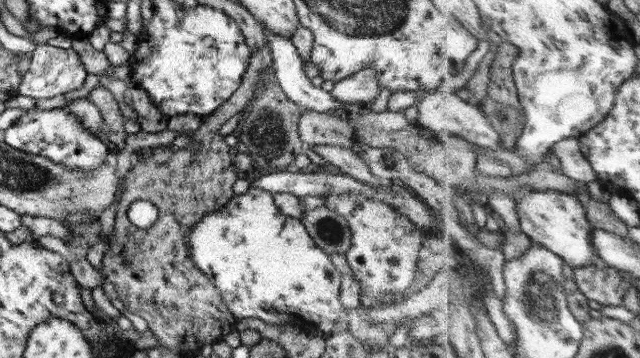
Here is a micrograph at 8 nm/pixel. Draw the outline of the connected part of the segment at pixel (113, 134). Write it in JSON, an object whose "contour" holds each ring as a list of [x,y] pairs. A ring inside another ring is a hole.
{"contour":[[[101,85],[94,87],[90,92],[89,100],[98,108],[103,125],[107,127],[108,141],[113,143],[118,151],[121,150],[124,147],[127,133],[122,128],[126,119],[120,114],[118,103],[116,103],[112,94]]]}

